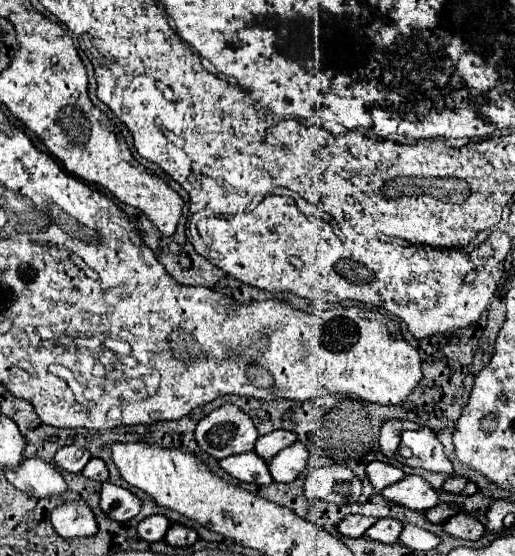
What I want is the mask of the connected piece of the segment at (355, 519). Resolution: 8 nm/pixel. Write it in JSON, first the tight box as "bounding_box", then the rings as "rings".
{"bounding_box":[338,514,378,536],"rings":[[[348,514],[340,524],[338,524],[338,532],[344,536],[362,536],[362,532],[366,532],[372,524],[376,524],[378,518],[374,516],[360,516],[360,514]]]}

